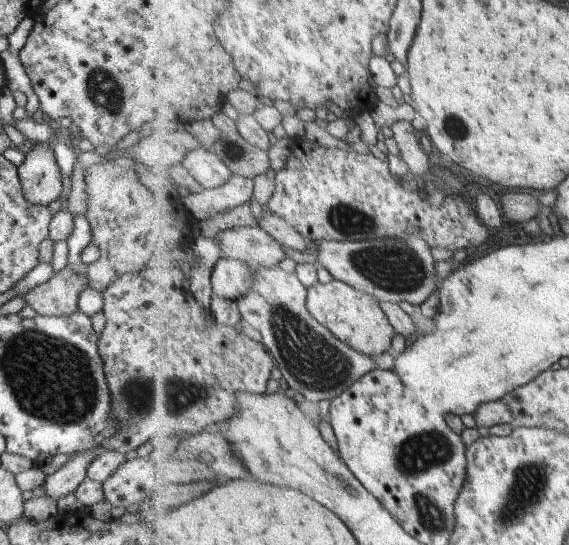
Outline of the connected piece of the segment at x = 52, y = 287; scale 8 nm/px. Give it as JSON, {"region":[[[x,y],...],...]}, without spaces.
{"region":[[[69,266],[56,271],[43,283],[22,295],[26,305],[42,316],[69,315],[76,310],[79,294],[87,285],[83,274],[76,274]]]}

